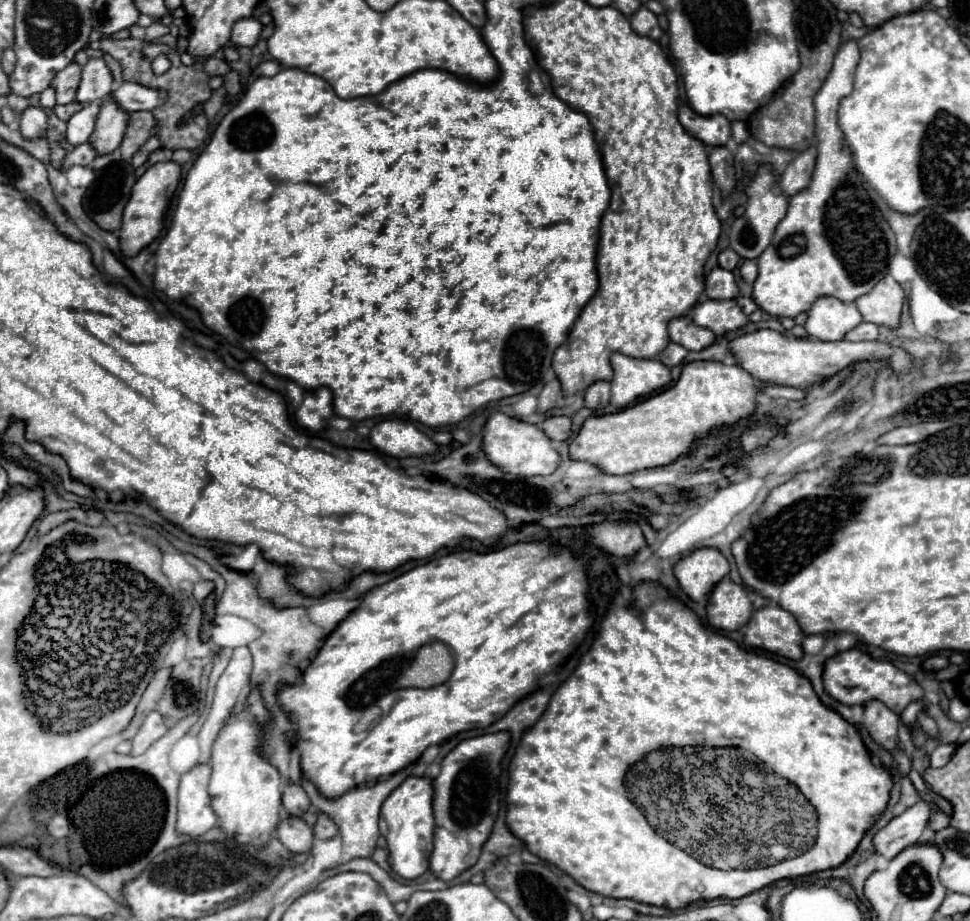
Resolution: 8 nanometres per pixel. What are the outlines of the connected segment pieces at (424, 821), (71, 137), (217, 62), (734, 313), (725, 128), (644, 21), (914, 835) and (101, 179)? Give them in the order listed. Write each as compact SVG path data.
M408 777L384 801L380 813L380 833L386 837L390 851L390 867L404 879L416 879L428 869L428 859L434 843L434 813L432 813L434 787L428 777Z
M90 103L90 105L86 105L84 109L80 109L78 113L74 113L70 117L68 133L66 133L66 141L70 145L88 143L88 139L94 131L96 119L98 119L98 109L100 109L100 103Z
M208 57L204 61L204 69L206 69L208 75L224 75L224 73L230 71L228 63L224 59L216 59L216 57Z
M706 299L692 309L692 319L696 325L714 331L716 337L722 337L726 331L740 329L748 321L748 317L742 313L742 309L736 305L734 299L730 301Z
M686 103L680 105L678 119L696 139L710 147L724 145L730 137L730 121L726 117L698 117Z
M642 5L638 9L638 13L634 13L634 17L630 17L630 25L636 33L650 37L650 39L660 39L660 35L662 35L662 29L658 25L656 15L646 5Z
M918 801L916 805L908 807L902 815L894 817L882 831L874 837L874 847L886 859L896 857L902 849L918 843L922 837L924 827L928 827L930 817L938 809L934 801Z
M118 161L96 173L96 181L84 195L84 209L88 217L104 231L118 231L122 211L130 199L134 185L134 169L130 163Z

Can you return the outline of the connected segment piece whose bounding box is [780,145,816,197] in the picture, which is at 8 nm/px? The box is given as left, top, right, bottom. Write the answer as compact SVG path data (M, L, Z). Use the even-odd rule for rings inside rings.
M810 145L810 149L798 153L786 167L786 171L780 179L782 193L790 197L790 195L806 189L806 185L810 183L812 171L814 171L814 163L816 163L816 145Z

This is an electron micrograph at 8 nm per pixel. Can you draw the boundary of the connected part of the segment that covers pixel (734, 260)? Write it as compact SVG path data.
M726 247L724 251L720 251L720 255L718 255L718 263L724 267L724 269L736 269L738 267L738 263L740 263L740 257L738 257L738 253L734 253L734 249L730 249L730 247Z

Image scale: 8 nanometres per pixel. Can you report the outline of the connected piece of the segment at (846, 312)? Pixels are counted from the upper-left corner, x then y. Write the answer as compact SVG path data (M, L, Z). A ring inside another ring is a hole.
M826 295L818 297L806 315L806 333L820 341L838 341L862 323L862 315L854 303L844 303Z

